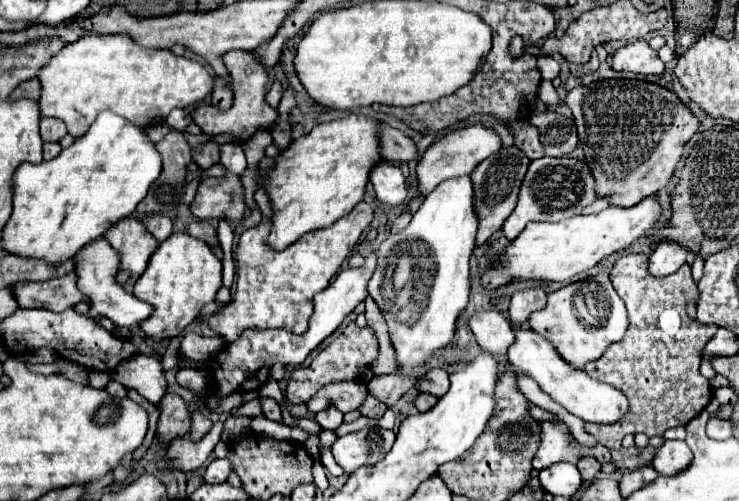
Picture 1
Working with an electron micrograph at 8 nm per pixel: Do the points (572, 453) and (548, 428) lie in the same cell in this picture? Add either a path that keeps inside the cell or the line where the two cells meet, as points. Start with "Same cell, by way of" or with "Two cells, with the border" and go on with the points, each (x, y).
Same cell, by way of (571, 453)

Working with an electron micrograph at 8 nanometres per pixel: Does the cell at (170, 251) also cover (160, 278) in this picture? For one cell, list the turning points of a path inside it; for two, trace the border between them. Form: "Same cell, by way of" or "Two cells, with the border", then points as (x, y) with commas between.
Same cell, by way of (174, 261)

